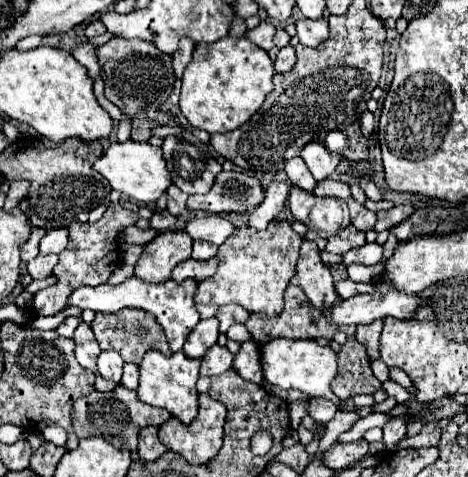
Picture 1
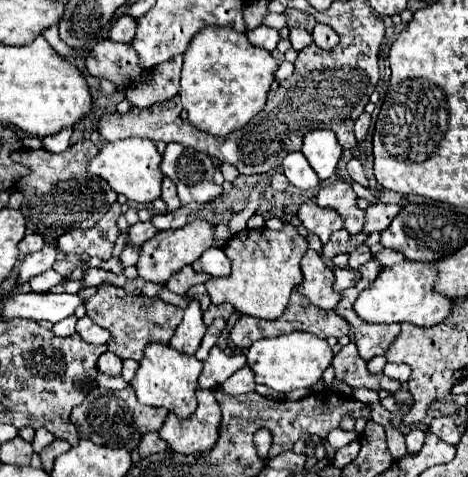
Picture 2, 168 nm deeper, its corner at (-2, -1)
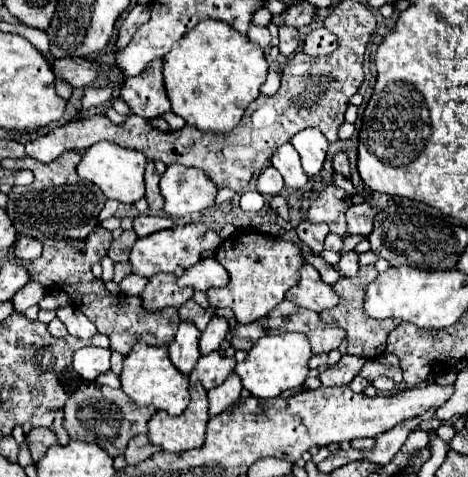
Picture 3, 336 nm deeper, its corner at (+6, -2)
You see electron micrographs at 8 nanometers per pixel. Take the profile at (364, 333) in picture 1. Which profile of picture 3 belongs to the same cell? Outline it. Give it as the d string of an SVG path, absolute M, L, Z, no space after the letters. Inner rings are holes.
M374 266L360 268L360 272L354 278L344 278L342 276L332 286L334 292L340 296L338 306L320 312L320 318L324 322L332 322L332 324L336 324L336 326L346 330L346 336L348 336L348 354L354 354L354 356L360 356L360 358L366 358L366 360L374 360L374 358L378 358L386 350L386 336L400 324L400 320L392 320L392 318L374 320L374 318L366 316L366 312L364 312L364 296L366 296L366 286L372 280L376 280L376 268Z

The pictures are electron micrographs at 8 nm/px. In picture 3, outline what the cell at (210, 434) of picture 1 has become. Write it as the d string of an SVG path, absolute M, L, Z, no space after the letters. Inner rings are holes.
M200 384L190 386L190 404L180 416L170 416L158 410L148 422L148 440L152 444L162 446L164 452L184 452L192 448L200 448L204 444L204 430L208 424L208 392L200 388Z

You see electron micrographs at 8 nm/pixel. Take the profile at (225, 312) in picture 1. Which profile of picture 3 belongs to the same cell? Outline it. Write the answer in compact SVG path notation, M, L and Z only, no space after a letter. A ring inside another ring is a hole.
M194 300L184 302L184 304L178 308L178 314L180 314L180 320L192 322L198 330L204 330L206 324L208 324L208 320L214 316L212 310L206 310L206 308L198 306Z

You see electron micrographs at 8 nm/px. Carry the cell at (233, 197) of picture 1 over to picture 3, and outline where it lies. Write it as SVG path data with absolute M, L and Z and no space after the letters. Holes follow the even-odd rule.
M136 216L132 220L132 228L138 234L138 238L144 238L148 234L154 234L154 232L160 232L160 230L166 230L172 226L174 226L174 222L168 216Z

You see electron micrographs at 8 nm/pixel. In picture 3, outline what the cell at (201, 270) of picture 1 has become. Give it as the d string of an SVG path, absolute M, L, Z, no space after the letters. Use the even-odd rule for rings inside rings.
M172 272L172 276L168 276L168 274L152 276L150 282L146 284L144 292L140 294L142 308L146 312L156 312L156 310L164 310L168 306L178 308L186 300L190 300L194 290L192 288L180 288L176 284L178 276L180 276L178 272Z

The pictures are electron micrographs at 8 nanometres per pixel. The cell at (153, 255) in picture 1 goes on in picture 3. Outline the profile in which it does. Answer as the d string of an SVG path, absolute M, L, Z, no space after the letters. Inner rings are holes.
M204 224L172 226L170 230L160 230L160 232L154 232L150 236L136 240L136 244L132 246L132 252L130 252L132 272L138 276L146 276L146 278L152 278L154 274L160 274L160 272L172 274L178 266L190 268L192 264L196 264L200 260L200 252L204 252L208 248L218 248L218 244L220 244L220 236L212 230L208 230Z

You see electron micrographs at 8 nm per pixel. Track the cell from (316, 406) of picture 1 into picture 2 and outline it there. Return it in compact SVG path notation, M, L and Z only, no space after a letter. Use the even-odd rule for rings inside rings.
M336 428L328 434L327 441L335 450L338 450L351 441L356 441L358 437L360 437L360 435L358 435L356 431L347 432L341 428Z

